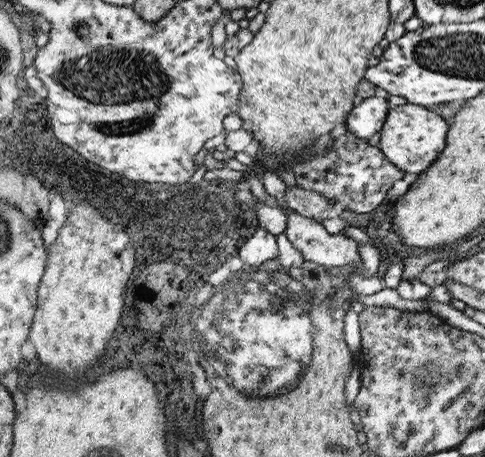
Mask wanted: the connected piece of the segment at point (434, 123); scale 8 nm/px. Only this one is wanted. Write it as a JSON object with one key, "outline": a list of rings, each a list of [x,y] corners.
{"outline":[[[418,104],[392,106],[388,110],[388,118],[380,130],[380,149],[387,160],[394,163],[404,173],[424,174],[447,147],[446,134],[448,122],[442,115],[434,114],[432,110]]]}

